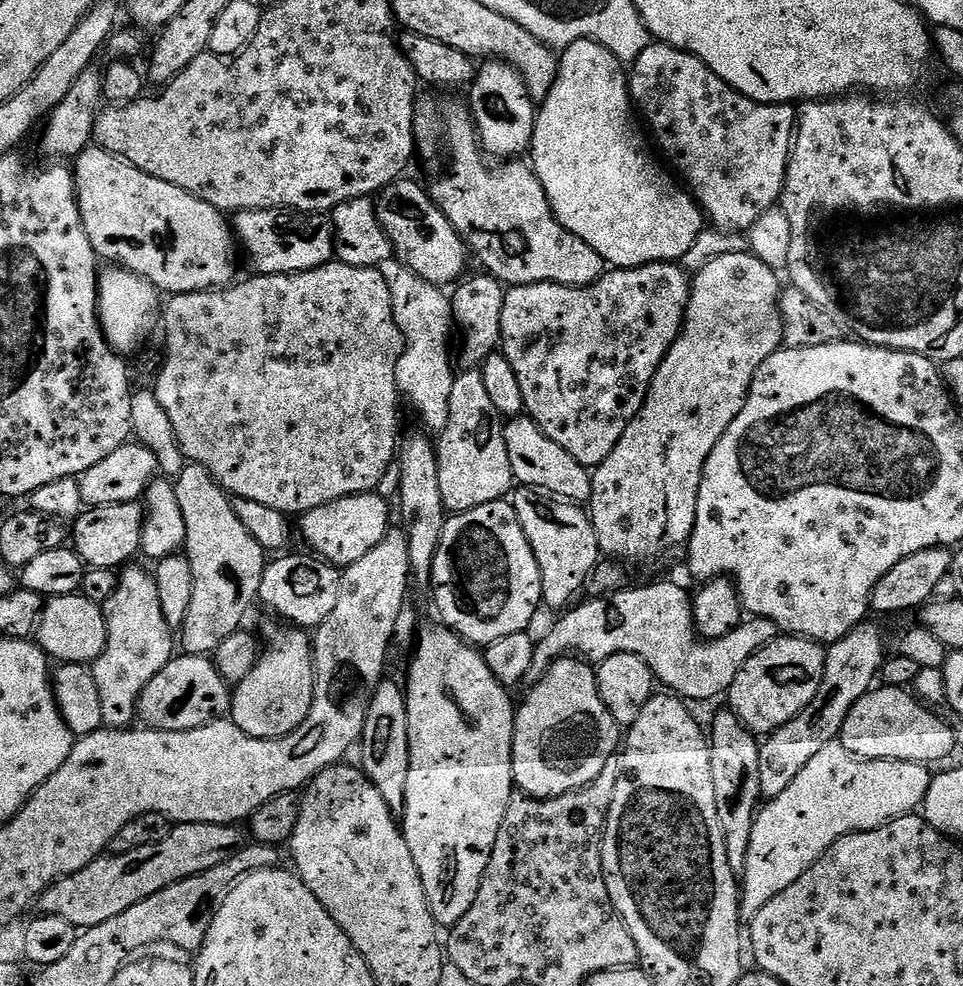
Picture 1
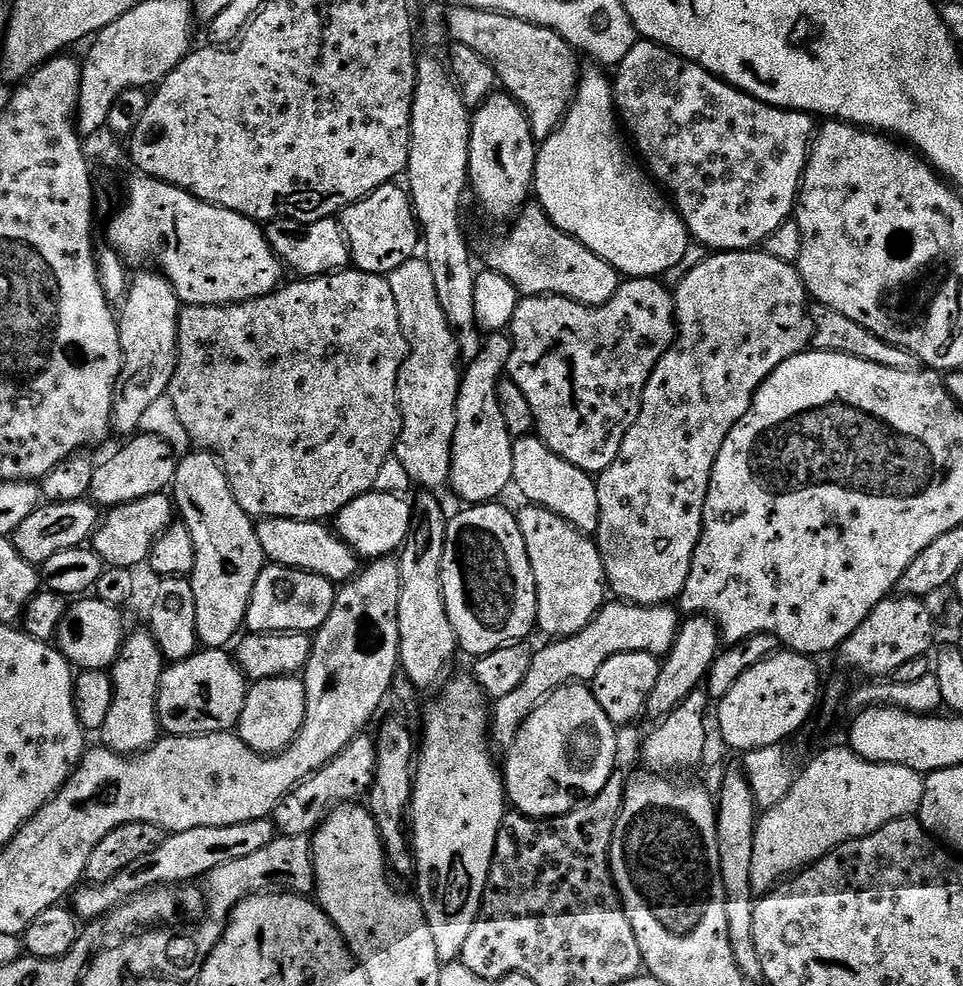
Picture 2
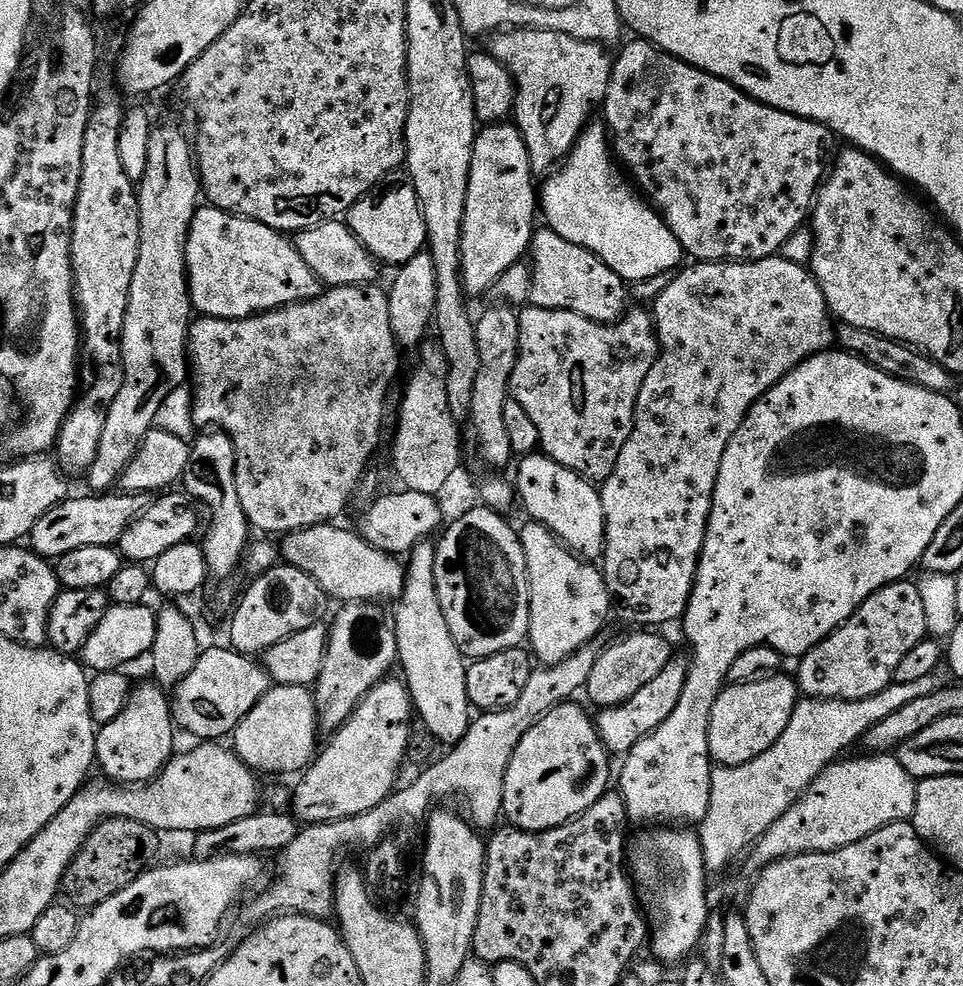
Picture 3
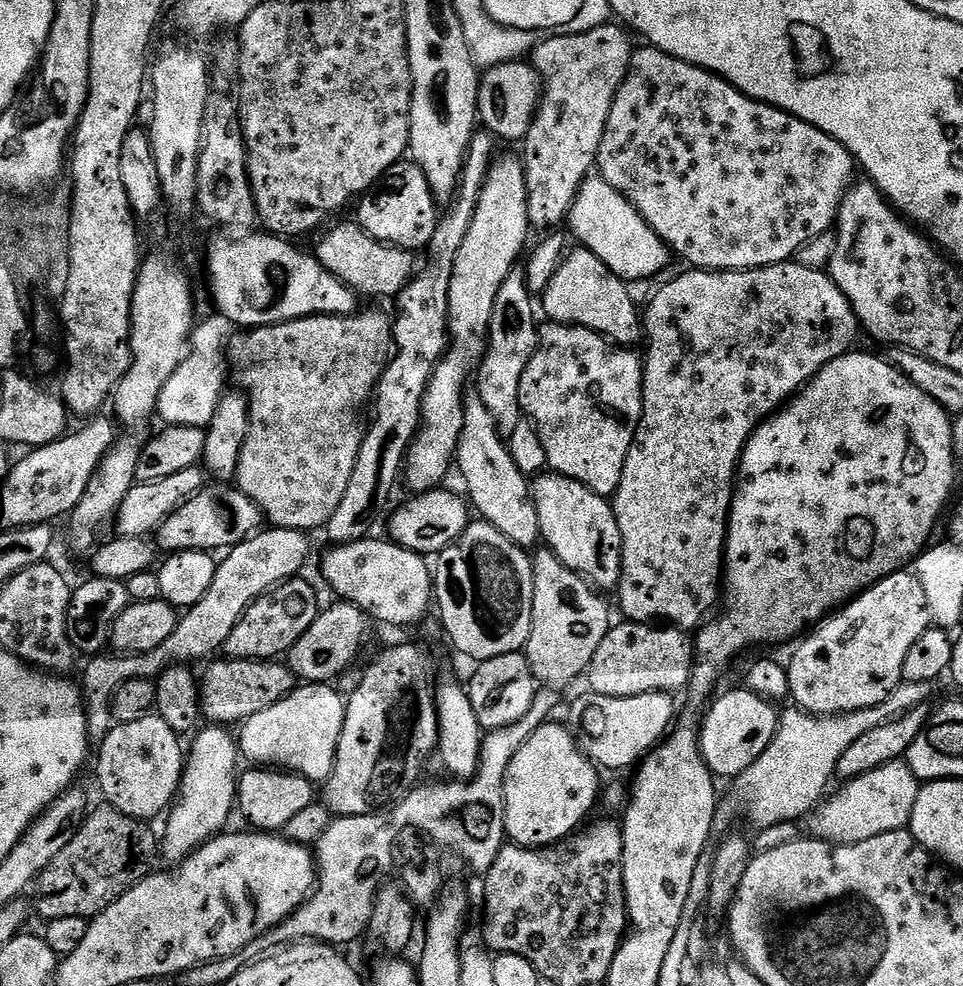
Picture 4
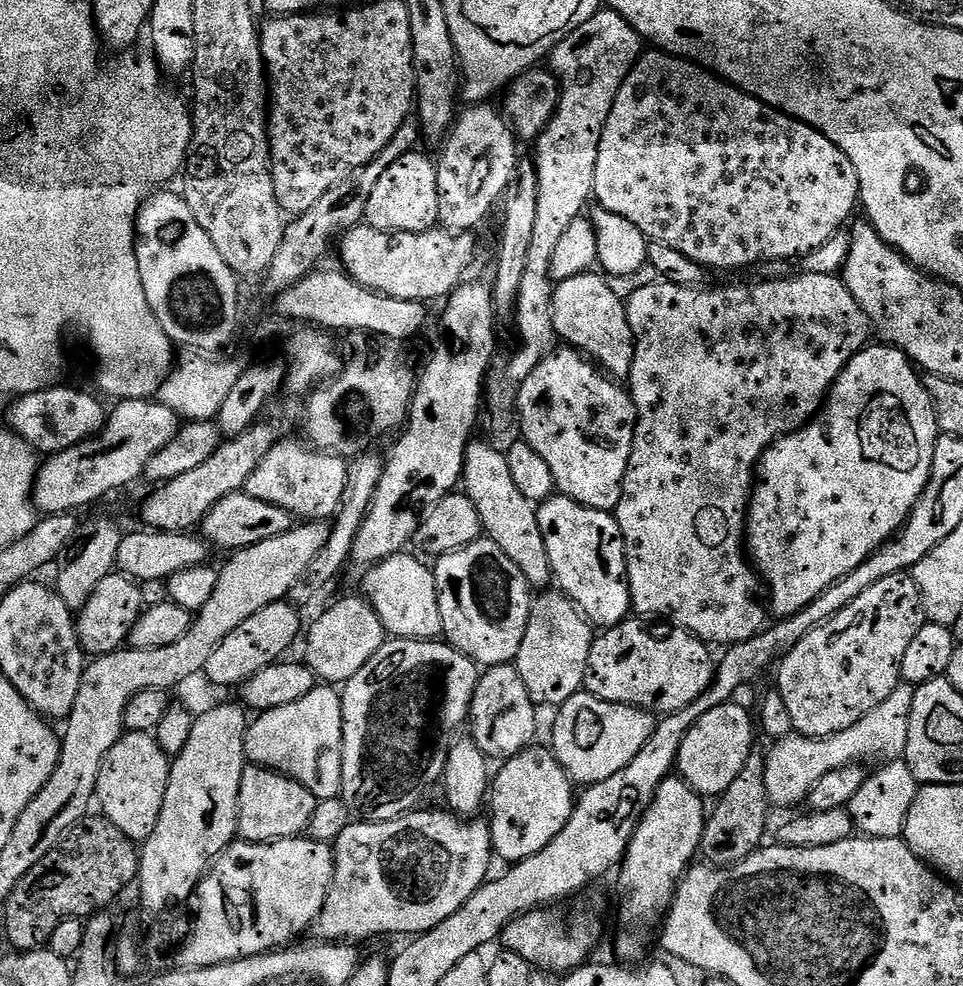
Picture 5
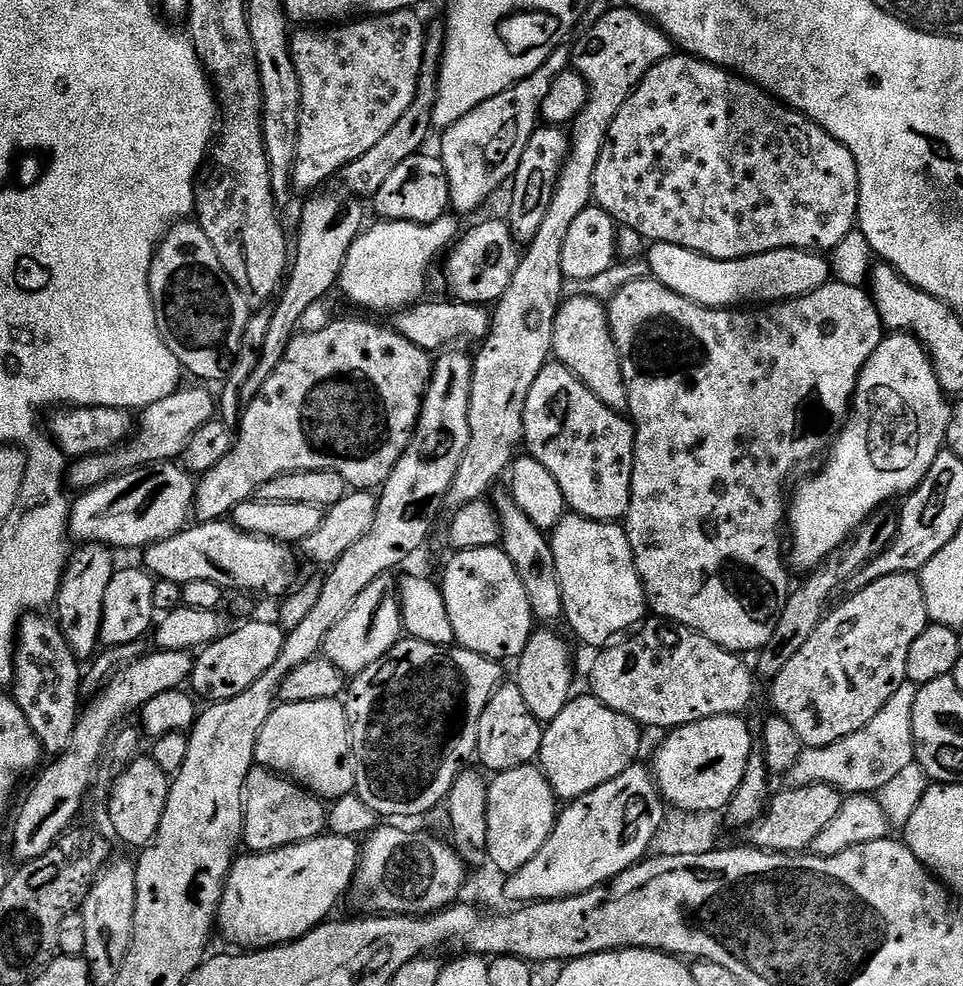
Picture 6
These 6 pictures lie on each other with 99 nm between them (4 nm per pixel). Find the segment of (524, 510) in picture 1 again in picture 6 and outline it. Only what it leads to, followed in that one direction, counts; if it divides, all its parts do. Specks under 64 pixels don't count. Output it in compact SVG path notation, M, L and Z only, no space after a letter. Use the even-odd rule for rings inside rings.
M536 630L526 642L522 654L515 661L514 683L522 690L522 699L530 706L530 714L541 722L558 718L568 705L572 692L572 652L556 630Z

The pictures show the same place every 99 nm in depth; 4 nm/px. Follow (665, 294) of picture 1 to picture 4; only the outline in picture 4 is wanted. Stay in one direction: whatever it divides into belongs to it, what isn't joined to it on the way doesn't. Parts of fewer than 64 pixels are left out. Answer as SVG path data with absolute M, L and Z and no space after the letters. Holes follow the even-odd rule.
M548 322L539 329L540 342L536 345L536 353L530 358L526 370L522 374L522 386L518 386L520 395L521 413L536 429L536 433L542 438L542 446L546 450L548 468L571 480L582 482L594 494L605 498L615 497L618 486L622 482L622 466L626 462L626 454L630 454L630 446L636 437L636 428L640 425L640 415L644 409L644 361L641 353L632 351L628 346L613 346L605 337L591 332L589 328L578 328L570 324L557 324Z

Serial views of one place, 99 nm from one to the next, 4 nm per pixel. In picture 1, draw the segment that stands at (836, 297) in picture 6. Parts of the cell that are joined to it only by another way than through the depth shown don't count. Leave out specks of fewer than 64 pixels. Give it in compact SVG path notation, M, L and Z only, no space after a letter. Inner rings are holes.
M747 250L734 254L722 254L722 258L714 258L708 265L695 273L690 284L688 308L684 311L684 327L680 330L679 338L672 344L672 349L666 354L662 366L658 366L644 404L630 422L630 426L626 426L626 434L622 434L622 438L618 438L618 446L614 446L610 458L606 458L606 462L599 464L592 472L590 515L594 534L598 538L598 546L605 557L616 562L629 560L632 564L644 564L647 560L656 560L659 556L666 555L671 548L676 548L679 544L680 547L687 545L694 530L696 511L698 510L698 490L702 486L706 462L710 458L714 446L718 446L722 434L726 434L726 430L730 430L730 422L734 422L734 418L738 418L738 414L742 414L742 406L746 402L748 391L754 382L754 374L758 374L762 362L766 362L766 358L770 358L775 352L780 351L784 343L784 323L780 317L780 293L782 291L780 279L781 277L774 270L770 270L770 266L766 266L766 262L762 262Z

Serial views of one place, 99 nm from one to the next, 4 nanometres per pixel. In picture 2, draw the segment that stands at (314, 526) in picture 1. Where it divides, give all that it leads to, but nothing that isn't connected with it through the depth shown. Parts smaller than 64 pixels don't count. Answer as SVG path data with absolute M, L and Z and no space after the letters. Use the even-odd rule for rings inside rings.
M373 490L354 498L334 517L334 531L356 551L357 557L371 562L399 553L412 525L412 504L392 492Z

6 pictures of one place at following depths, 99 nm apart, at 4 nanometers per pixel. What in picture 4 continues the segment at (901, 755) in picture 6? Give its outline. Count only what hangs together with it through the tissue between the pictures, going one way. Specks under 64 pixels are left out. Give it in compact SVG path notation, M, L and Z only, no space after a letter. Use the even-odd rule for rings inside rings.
M902 682L886 702L866 710L841 712L838 716L811 716L795 706L789 707L789 712L779 717L770 746L762 750L760 757L741 776L735 777L732 796L737 806L757 829L800 822L825 799L828 783L834 780L836 763L842 758L842 753L857 738L862 738L862 734L874 730L874 726L895 720L914 706L928 704L932 690L933 685L926 682Z

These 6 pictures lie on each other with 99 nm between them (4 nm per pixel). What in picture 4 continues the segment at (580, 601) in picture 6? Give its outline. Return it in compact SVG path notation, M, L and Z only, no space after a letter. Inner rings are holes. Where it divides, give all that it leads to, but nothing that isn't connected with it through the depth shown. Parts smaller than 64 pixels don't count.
M551 470L531 481L530 495L538 510L543 543L552 549L552 553L567 568L583 576L593 589L615 589L620 583L622 538L611 503L582 486L582 482Z

